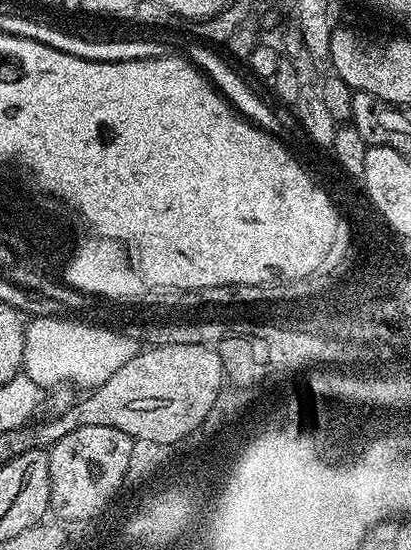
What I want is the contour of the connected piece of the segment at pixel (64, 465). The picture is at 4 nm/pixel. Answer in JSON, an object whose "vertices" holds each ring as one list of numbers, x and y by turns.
{"vertices":[[81,425,81,429,73,429,73,433,65,433,61,441,57,441,49,449,49,481,51,482,50,514,64,519,67,523,83,523,86,519,95,519,111,503,115,494,120,494,119,475,123,475,123,467,132,467,133,456,137,451,136,440,131,439,121,429,109,429,109,425]]}

